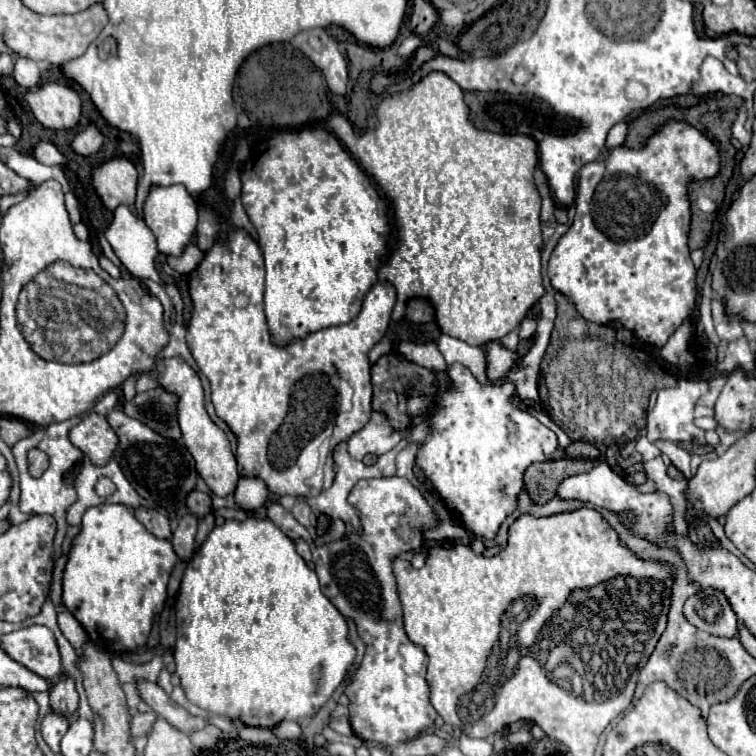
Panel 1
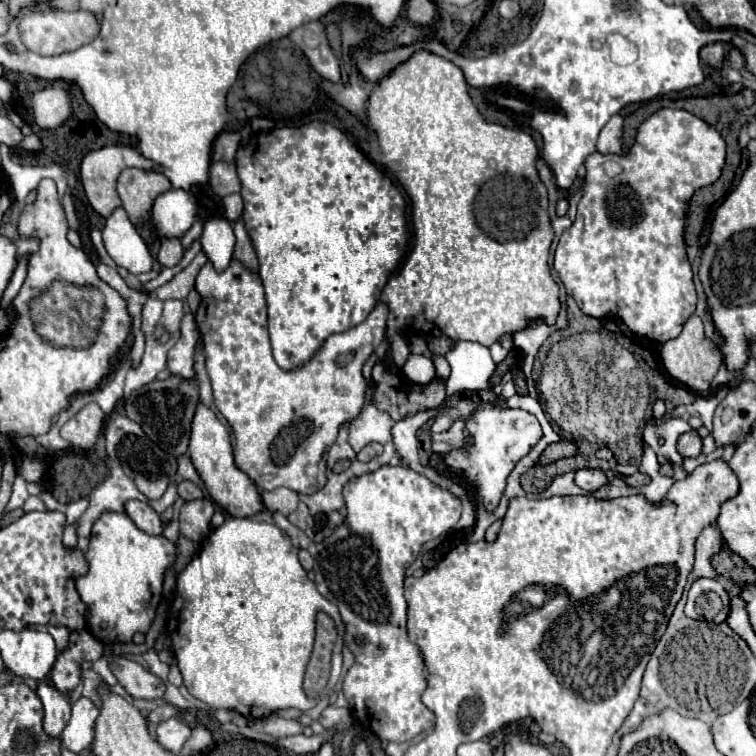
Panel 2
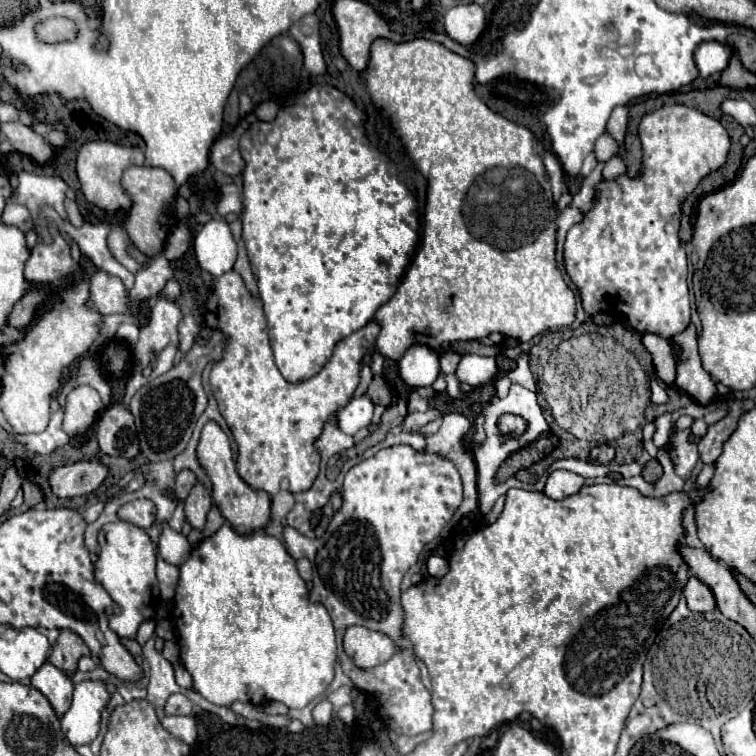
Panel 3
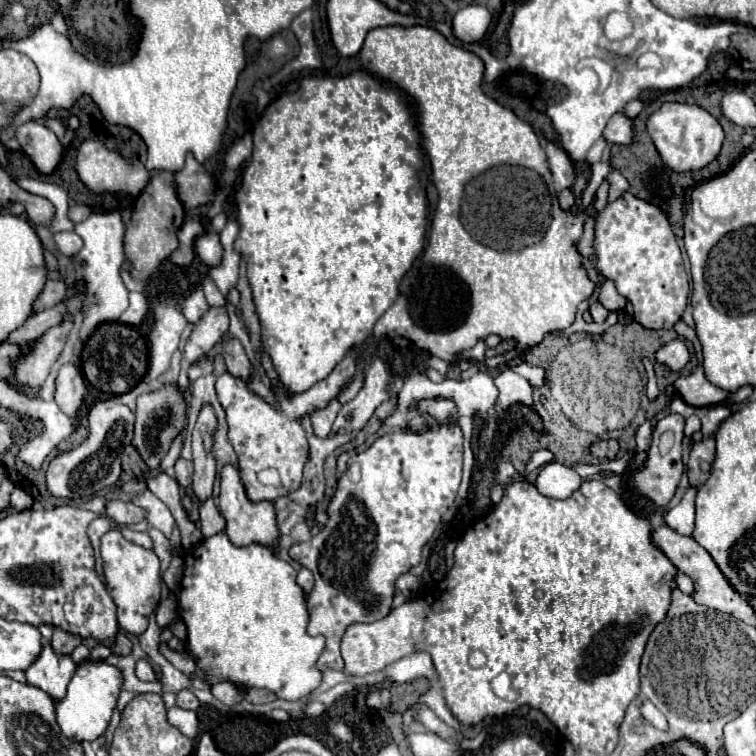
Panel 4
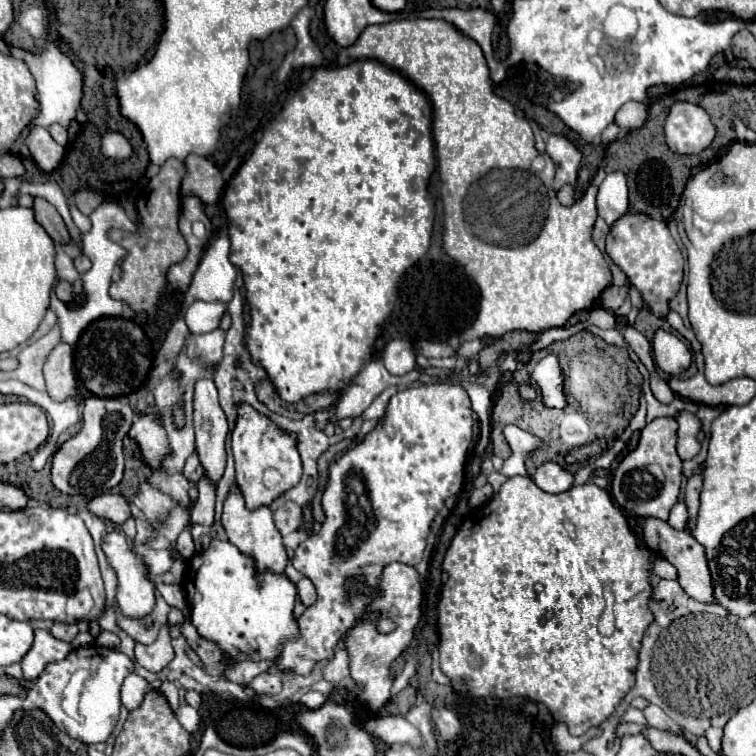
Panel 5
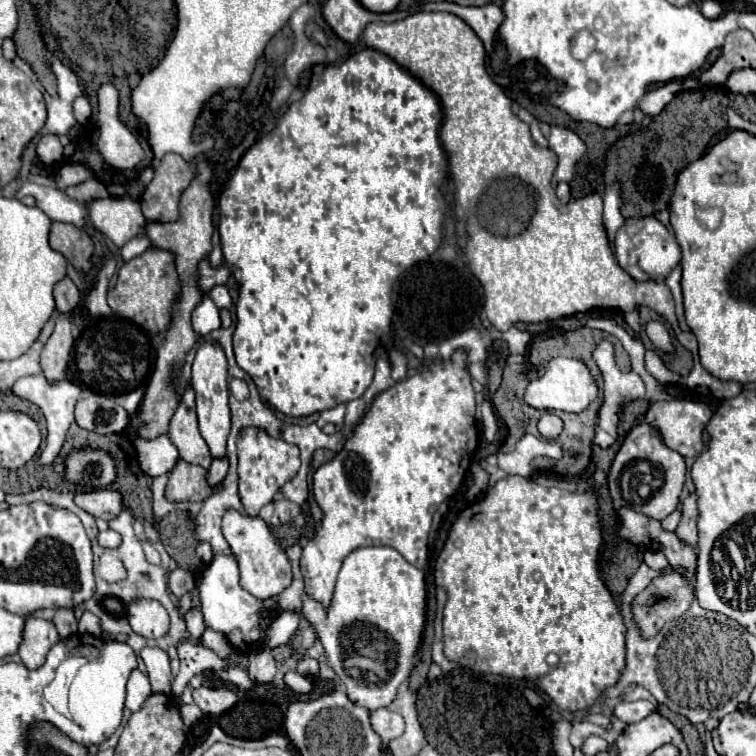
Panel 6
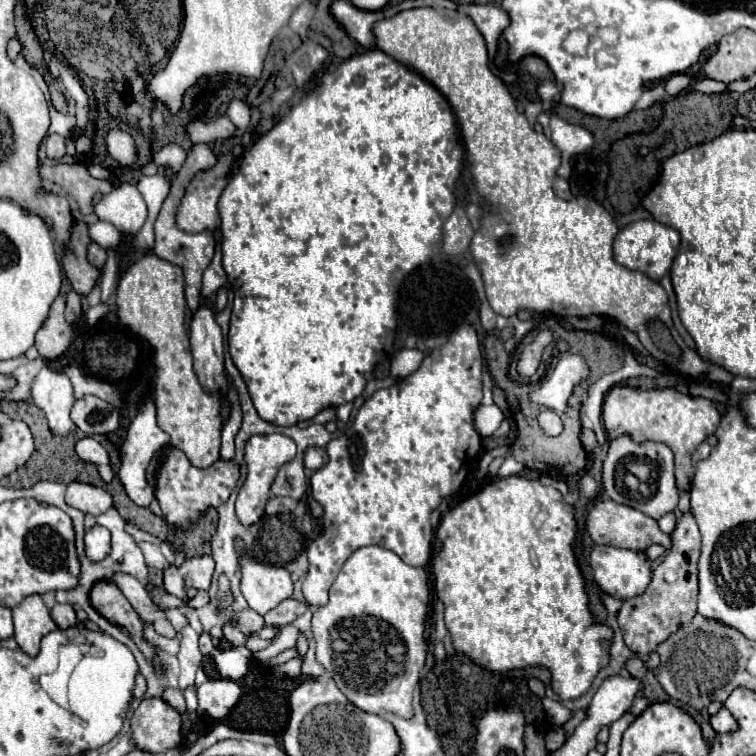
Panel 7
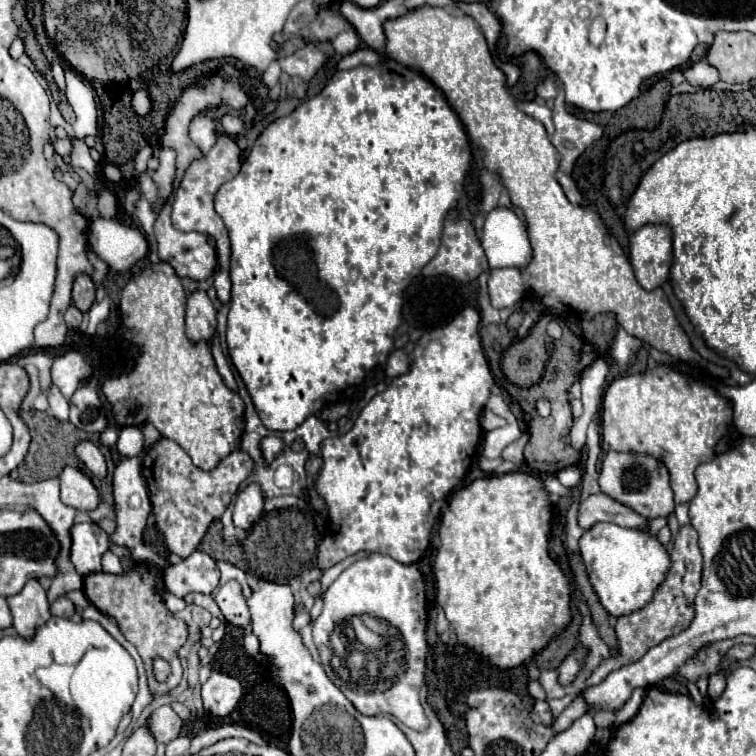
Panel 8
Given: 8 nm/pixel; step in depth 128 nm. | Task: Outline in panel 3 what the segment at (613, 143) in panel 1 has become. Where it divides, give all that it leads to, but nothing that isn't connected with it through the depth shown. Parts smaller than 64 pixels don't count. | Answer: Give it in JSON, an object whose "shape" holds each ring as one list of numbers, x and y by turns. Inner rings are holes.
{"shape":[[618,106,614,108,606,132,610,132,618,142,620,142,620,152,624,150,624,134,626,134,626,126,628,126,628,106],[616,154,614,158,610,158,610,160,606,162,602,176,604,176,604,182,608,182,608,180,616,180,616,178,622,176,624,172,626,172,626,166,624,166,624,162,622,162,622,154]]}

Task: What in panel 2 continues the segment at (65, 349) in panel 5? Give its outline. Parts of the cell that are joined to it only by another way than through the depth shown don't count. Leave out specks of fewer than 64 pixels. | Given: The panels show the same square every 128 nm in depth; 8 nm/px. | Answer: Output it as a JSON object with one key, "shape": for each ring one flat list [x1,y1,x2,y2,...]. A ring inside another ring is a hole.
{"shape":[[96,402,86,404,72,420,68,420,60,434,62,438,66,438,72,446,76,448,92,448,102,432,104,426,104,412,100,410,100,406]]}

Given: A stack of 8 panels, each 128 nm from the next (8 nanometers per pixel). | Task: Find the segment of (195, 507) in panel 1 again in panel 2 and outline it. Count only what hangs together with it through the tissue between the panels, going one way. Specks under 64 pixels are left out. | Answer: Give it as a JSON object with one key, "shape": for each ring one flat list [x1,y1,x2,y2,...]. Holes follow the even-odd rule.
{"shape":[[182,480,182,482,178,484,178,496,180,496,182,500,196,500,196,498,202,498,202,490,200,490,194,482]]}

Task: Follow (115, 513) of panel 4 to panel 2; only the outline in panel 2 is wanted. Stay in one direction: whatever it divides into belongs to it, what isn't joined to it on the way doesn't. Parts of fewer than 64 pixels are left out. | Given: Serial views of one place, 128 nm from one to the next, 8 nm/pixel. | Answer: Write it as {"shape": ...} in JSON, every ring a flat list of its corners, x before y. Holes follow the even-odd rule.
{"shape":[[130,500,124,506,124,512,130,516,130,520,144,530,146,534,154,534,160,536,162,534,162,520,160,516,150,508,148,502,140,502,140,500]]}

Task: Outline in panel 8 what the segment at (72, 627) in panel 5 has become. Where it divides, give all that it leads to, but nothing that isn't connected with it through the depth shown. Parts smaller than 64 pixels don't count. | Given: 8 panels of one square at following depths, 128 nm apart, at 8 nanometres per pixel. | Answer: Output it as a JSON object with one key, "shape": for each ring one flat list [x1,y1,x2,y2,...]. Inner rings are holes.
{"shape":[[60,596,52,606,50,606,52,616,62,616,62,618,70,618,74,614,74,604,70,602,68,596]]}

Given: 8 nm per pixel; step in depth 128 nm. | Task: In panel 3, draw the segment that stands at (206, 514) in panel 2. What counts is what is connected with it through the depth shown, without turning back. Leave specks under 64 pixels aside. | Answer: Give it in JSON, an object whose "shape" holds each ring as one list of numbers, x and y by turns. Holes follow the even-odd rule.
{"shape":[[196,482,194,488,190,490,190,496,184,500,184,514,186,514,188,522,198,530,204,528,206,514,210,508,212,508,210,492,204,488,202,482]]}

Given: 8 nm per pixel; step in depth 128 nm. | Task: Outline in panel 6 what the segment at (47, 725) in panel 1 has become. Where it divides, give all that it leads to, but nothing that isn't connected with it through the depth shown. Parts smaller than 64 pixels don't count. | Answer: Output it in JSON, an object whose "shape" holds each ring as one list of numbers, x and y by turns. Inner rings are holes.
{"shape":[[36,616,24,618,24,632,22,632,22,644,18,648,18,654,22,662,34,670,44,664,46,654,52,644,60,640,56,626,50,620,42,620]]}

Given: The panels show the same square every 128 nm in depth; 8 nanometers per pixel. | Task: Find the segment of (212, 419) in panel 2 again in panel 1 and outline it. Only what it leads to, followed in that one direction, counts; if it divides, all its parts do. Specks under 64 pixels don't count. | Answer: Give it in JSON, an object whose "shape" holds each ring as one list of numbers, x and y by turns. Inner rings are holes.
{"shape":[[174,356,174,358,166,358,164,372,160,374,160,380,162,380,162,386,168,392,178,394,178,398,180,398,180,402,178,402,178,418,180,418,182,438,184,438,184,444,186,444,188,452,192,454,192,458,196,462,198,474,204,478,204,482,212,490,212,494,228,496,228,494,234,494,236,484,240,480,236,458,234,458,234,454,230,450,230,442,228,442,224,430,218,428,212,422,212,418,208,416,206,404,204,404,204,390,200,388,198,376,192,374,192,372,194,370,184,362,184,358]]}

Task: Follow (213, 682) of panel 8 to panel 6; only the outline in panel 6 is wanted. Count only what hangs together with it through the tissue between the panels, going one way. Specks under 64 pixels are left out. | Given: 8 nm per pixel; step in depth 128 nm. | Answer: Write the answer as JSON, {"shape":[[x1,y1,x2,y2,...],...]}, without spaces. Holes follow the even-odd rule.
{"shape":[[200,686,192,692,192,696,204,714,216,714,216,716,226,712,228,708,232,708,238,700,236,692,226,688,226,686,220,686,220,688]]}

